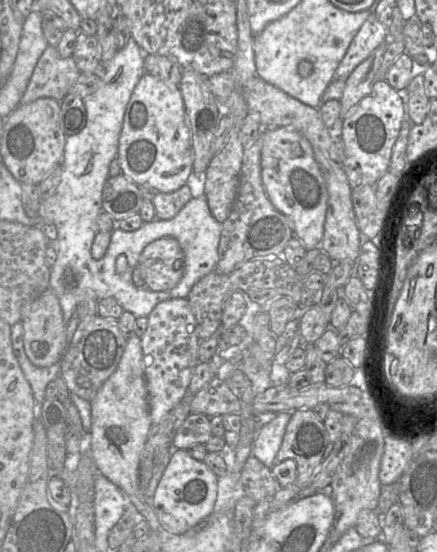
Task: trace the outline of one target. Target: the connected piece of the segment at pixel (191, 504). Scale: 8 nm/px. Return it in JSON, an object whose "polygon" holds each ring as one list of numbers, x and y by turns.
{"polygon":[[176,448,155,490,153,508,167,531,184,534,211,515,217,493,218,477,203,461,196,460,185,449]]}

